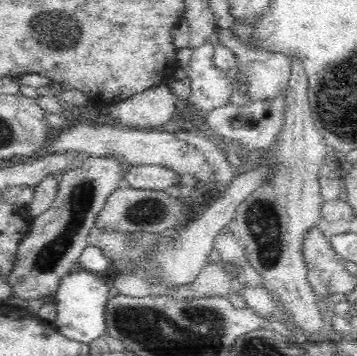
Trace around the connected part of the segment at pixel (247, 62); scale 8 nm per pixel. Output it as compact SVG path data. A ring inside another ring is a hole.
M219 28L219 41L223 46L229 48L238 58L238 66L232 70L233 77L238 80L243 79L243 82L249 84L248 92L245 93L252 96L252 102L256 100L264 100L275 98L282 90L286 90L291 79L292 64L289 56L281 51L265 51L253 50L247 46L245 42L239 40L237 35L229 29Z

